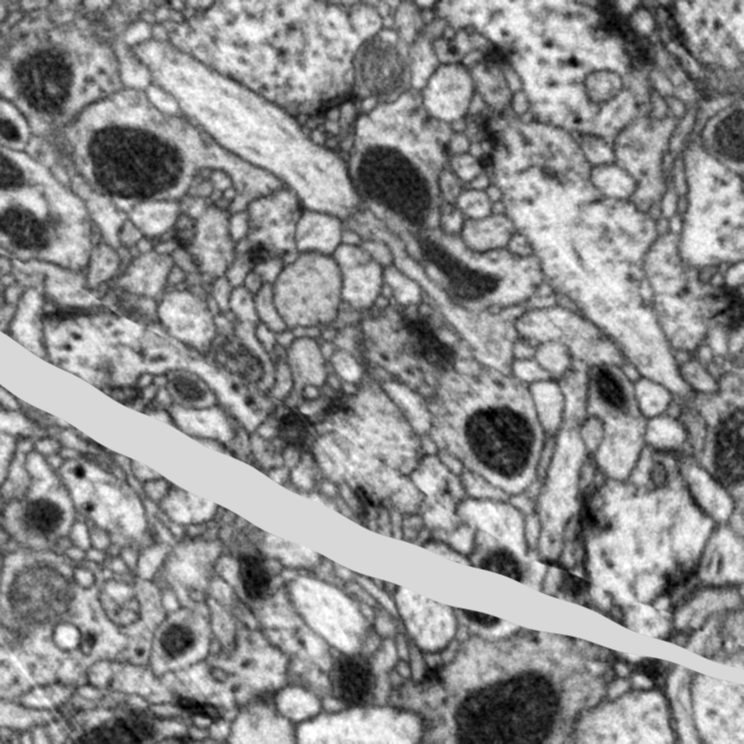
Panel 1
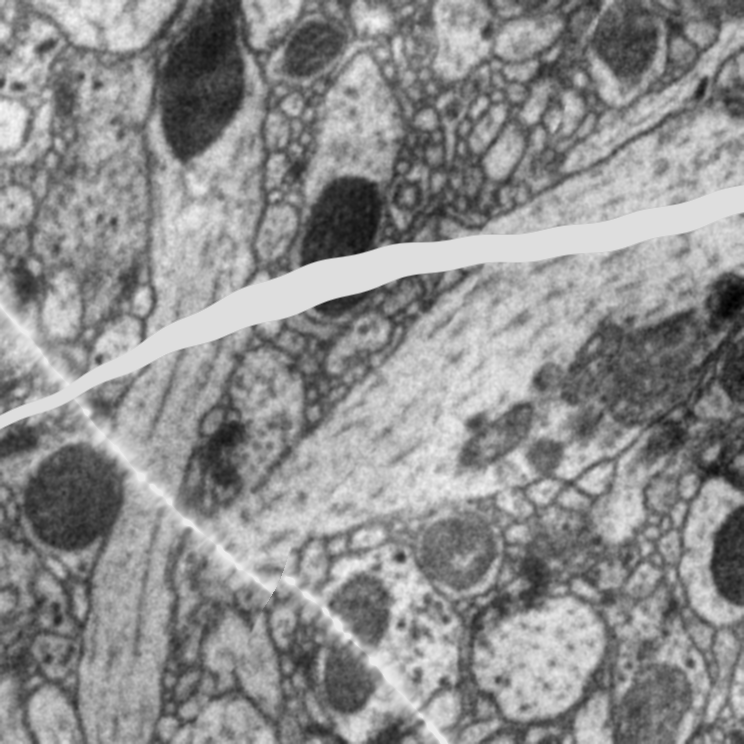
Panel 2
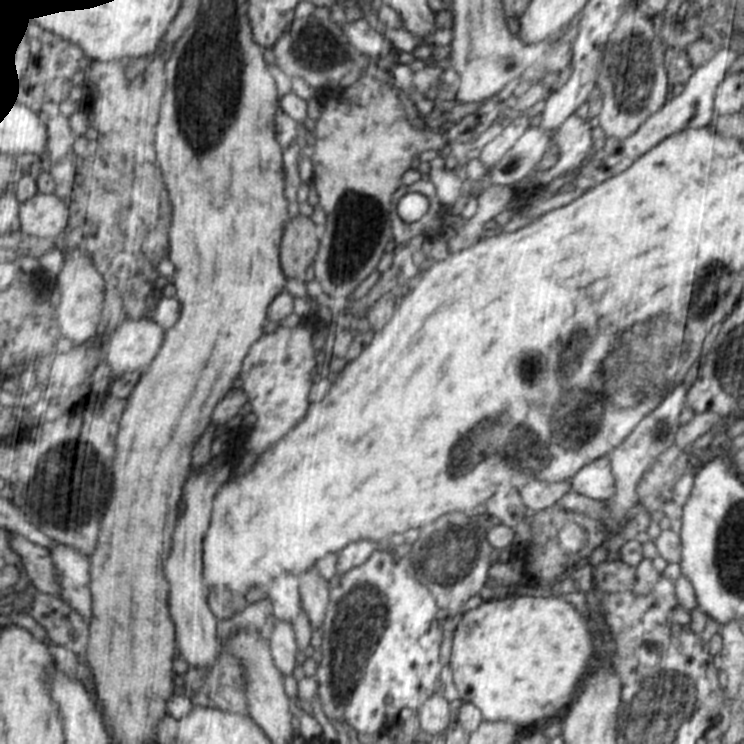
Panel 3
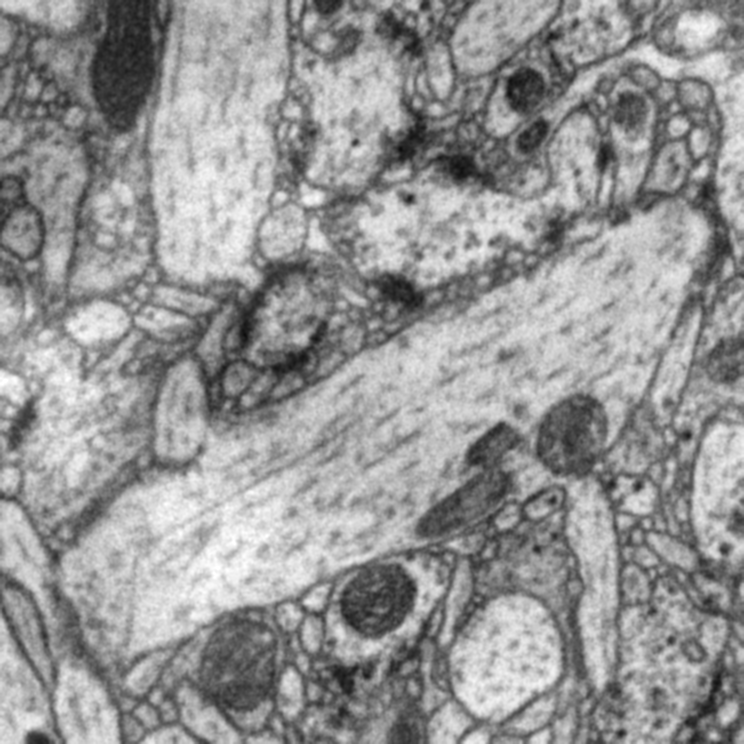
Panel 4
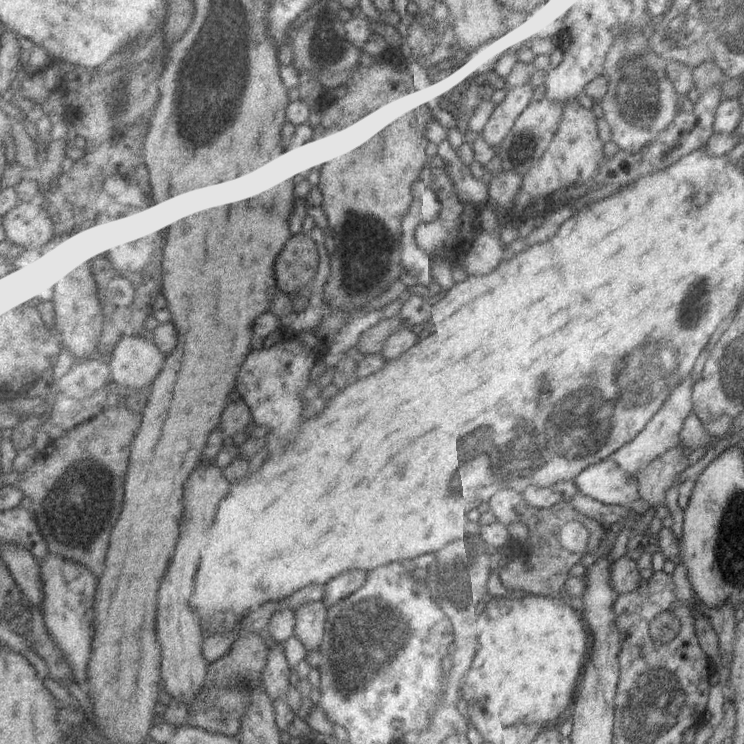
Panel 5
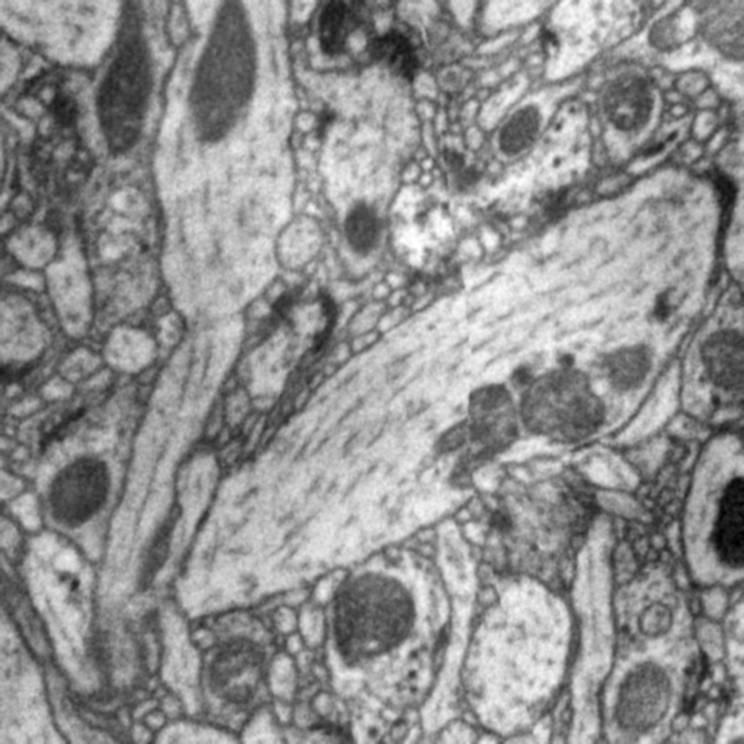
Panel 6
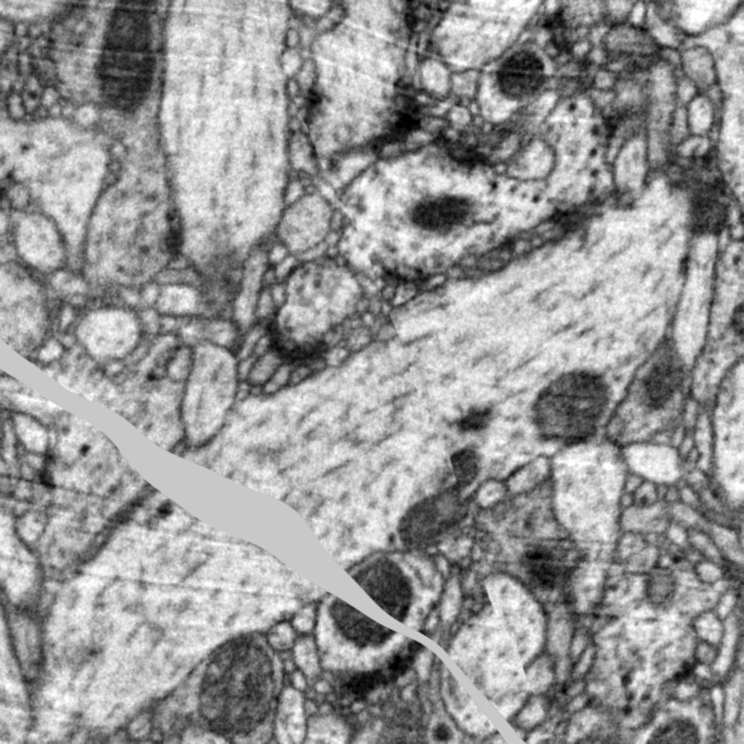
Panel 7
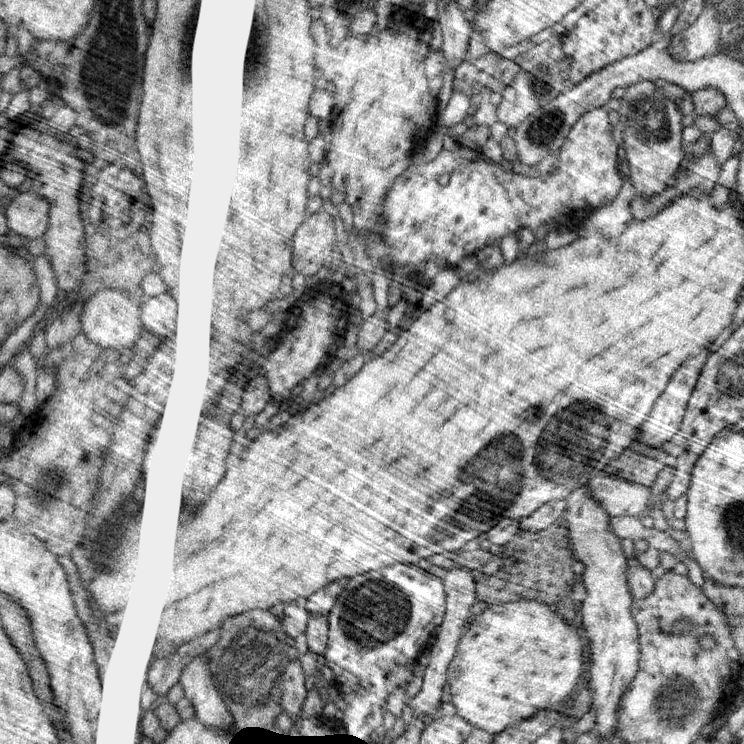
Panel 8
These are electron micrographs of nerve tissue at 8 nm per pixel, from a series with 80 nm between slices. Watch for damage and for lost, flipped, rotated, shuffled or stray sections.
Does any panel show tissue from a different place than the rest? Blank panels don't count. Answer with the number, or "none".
1

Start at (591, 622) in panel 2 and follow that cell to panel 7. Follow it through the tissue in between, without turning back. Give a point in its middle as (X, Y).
(502, 656)

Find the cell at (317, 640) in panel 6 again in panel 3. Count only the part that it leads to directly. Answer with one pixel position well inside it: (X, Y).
(316, 593)

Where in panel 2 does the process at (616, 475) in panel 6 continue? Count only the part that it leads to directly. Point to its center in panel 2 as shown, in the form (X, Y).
(596, 482)

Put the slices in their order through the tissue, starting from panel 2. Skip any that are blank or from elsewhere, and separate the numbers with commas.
2, 3, 5, 6, 8, 4, 7

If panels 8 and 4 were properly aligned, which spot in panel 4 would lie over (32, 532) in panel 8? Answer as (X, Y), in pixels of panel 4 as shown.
(36, 516)

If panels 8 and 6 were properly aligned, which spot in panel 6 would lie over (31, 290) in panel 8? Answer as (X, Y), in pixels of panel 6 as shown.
(39, 328)

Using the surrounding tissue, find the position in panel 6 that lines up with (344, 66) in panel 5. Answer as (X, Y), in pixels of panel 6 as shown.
(352, 74)

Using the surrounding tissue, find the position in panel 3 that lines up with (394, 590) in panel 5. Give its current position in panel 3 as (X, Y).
(387, 568)

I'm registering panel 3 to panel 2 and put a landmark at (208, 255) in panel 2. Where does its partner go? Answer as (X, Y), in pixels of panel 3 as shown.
(239, 272)

